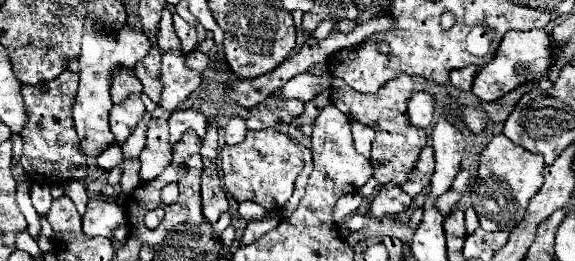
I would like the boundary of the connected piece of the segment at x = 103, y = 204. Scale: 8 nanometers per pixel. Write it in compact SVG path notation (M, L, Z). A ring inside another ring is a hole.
M96 200L88 202L88 210L82 218L82 228L86 236L106 236L112 238L112 230L120 224L126 224L124 208L116 202Z

